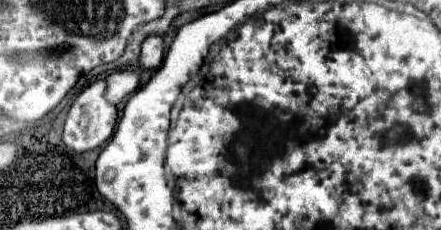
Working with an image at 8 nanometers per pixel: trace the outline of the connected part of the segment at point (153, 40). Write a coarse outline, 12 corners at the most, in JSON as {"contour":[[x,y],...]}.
{"contour":[[151,34],[141,46],[141,64],[159,68],[163,62],[163,38]]}

